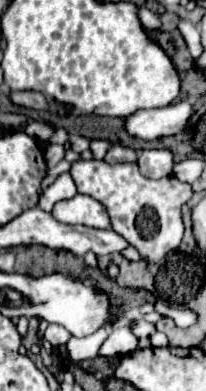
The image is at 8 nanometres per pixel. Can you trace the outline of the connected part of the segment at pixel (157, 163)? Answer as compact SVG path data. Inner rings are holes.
M142 150L138 156L138 166L148 178L164 178L172 174L174 154L168 150Z

